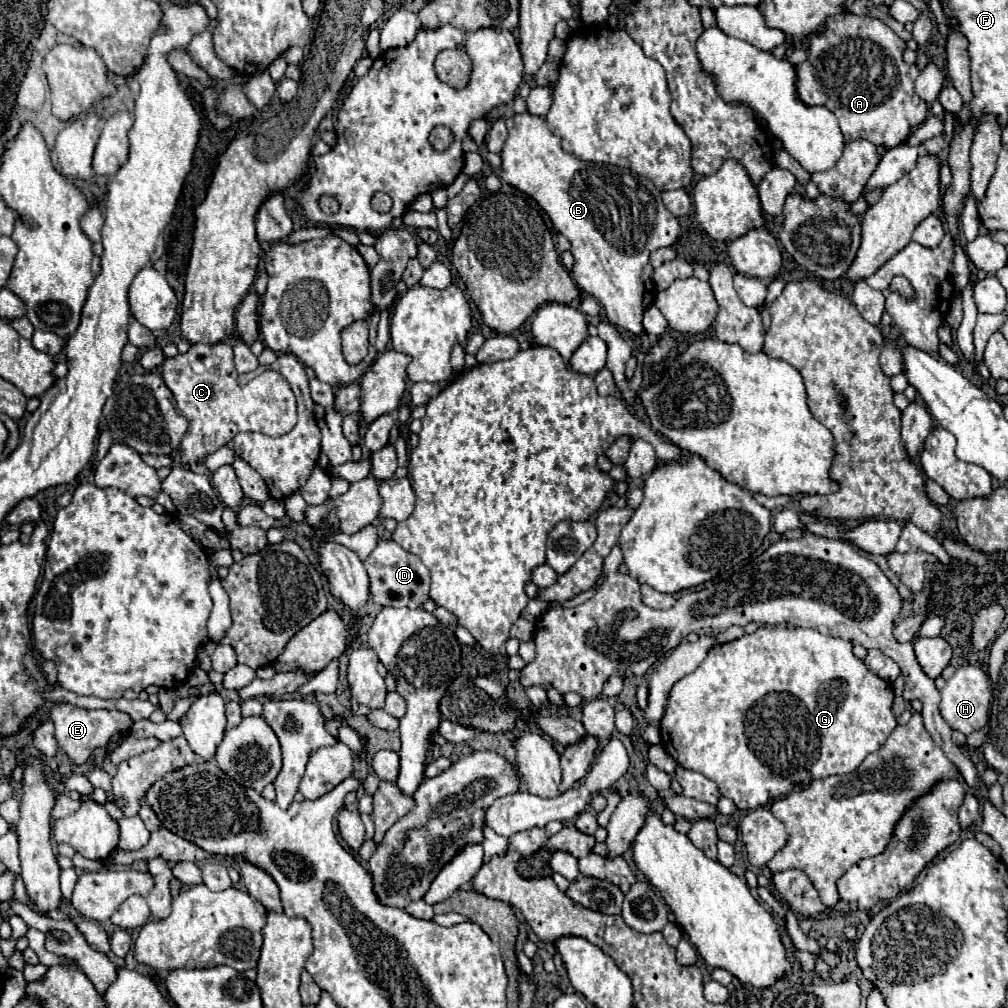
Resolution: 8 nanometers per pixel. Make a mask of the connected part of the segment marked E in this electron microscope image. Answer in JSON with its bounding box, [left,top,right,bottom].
[51,704,133,764]

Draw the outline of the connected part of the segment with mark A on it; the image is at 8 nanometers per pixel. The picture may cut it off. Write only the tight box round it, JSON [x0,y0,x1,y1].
[795,12,927,148]

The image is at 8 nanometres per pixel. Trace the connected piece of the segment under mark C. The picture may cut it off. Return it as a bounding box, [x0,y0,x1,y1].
[161,342,297,466]

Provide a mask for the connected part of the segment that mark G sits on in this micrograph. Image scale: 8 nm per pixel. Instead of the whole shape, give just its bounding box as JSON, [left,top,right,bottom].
[661,626,897,810]

